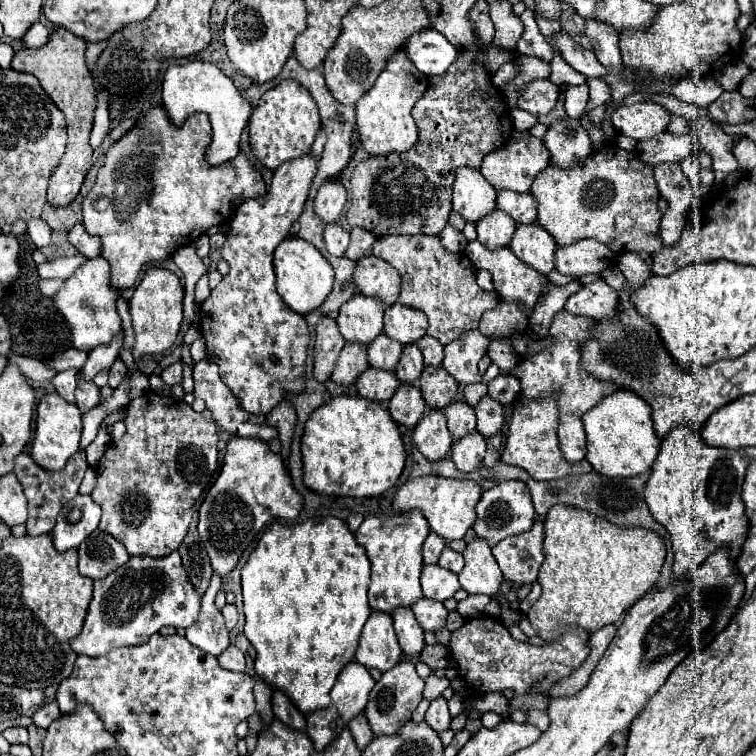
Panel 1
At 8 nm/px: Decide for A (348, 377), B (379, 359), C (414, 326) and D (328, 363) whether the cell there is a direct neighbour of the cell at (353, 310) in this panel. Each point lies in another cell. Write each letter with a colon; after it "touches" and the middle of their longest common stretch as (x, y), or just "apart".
A: touches (357, 342)
B: touches (374, 338)
C: touches (383, 319)
D: touches (339, 330)

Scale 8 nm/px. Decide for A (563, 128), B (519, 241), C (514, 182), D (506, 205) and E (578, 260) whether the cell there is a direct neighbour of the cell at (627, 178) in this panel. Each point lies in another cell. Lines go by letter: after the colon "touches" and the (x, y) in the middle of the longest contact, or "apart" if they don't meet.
A: touches (571, 166)
B: touches (548, 232)
C: touches (536, 177)
D: touches (535, 205)
E: touches (593, 239)

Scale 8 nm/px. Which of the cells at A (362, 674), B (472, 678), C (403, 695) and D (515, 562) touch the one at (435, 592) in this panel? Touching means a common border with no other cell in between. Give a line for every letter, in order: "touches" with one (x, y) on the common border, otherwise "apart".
A: apart
B: apart
C: apart
D: apart

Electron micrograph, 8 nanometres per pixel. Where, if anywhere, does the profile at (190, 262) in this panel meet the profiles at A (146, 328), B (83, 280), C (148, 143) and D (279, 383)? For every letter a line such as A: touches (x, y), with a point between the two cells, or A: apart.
A: touches (183, 301)
B: apart
C: touches (181, 246)
D: touches (200, 313)

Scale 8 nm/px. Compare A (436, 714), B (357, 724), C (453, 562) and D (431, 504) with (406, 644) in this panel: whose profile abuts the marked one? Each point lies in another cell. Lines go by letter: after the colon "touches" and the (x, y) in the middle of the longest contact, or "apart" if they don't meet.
A: apart
B: apart
C: apart
D: apart

